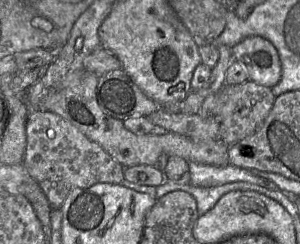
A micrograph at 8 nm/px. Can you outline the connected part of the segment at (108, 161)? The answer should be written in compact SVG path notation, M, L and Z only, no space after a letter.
M32 109L26 121L26 137L23 164L40 185L51 208L60 209L75 188L89 188L97 183L120 184L124 179L124 168L120 163L74 125L53 112Z

